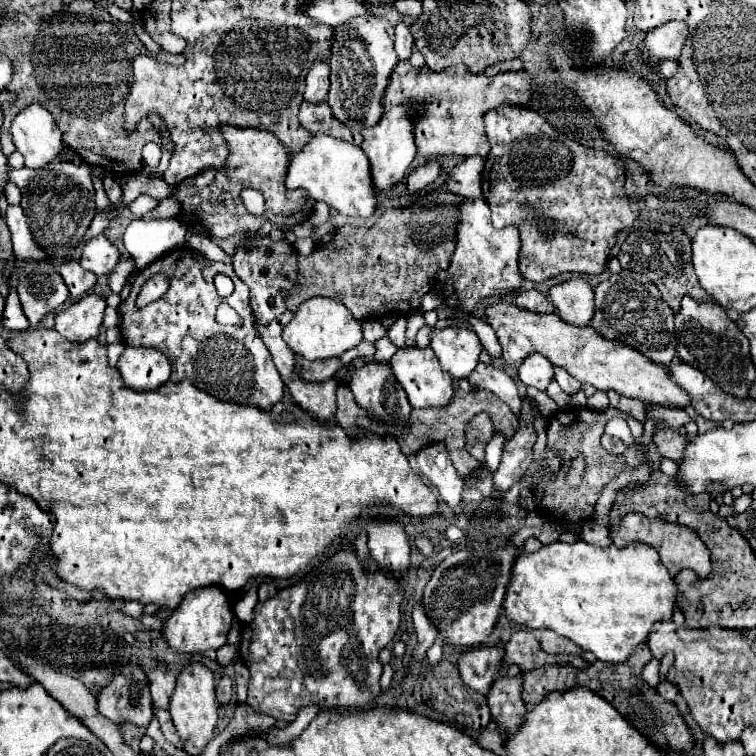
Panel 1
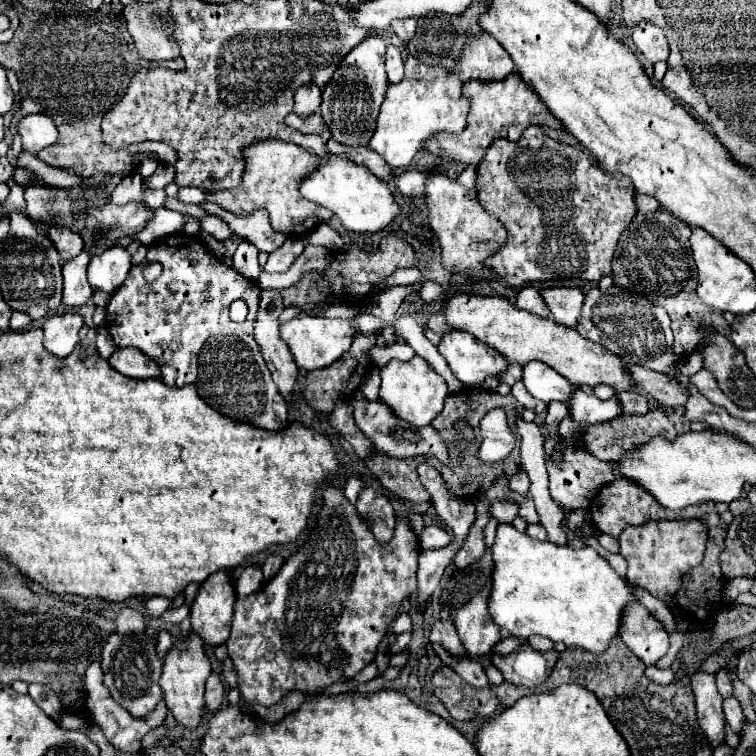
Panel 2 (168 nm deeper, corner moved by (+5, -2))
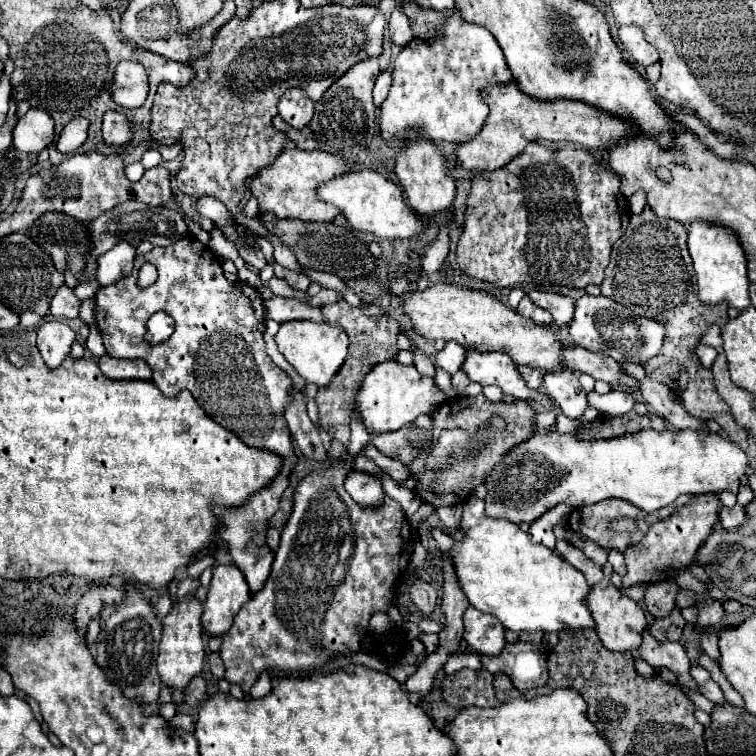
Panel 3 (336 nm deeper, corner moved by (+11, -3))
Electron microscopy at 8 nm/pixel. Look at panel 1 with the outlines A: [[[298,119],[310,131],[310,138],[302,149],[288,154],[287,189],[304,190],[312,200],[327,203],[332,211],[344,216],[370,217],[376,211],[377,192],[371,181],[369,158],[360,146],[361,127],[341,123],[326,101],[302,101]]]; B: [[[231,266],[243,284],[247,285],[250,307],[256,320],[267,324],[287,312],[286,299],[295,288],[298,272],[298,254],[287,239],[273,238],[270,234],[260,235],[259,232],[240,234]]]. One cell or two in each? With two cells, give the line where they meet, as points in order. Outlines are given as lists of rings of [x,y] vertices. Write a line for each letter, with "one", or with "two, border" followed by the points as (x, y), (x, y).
A: two, border (310, 132), (324, 132), (359, 146)
B: one

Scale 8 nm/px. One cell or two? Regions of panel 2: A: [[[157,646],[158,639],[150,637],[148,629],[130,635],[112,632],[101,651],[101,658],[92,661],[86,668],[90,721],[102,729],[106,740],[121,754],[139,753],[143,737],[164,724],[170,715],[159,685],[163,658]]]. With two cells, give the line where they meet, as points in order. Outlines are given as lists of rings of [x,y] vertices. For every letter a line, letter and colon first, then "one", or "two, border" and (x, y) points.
A: two, border (100, 659), (103, 684), (111, 696), (132, 714), (144, 715), (162, 700)

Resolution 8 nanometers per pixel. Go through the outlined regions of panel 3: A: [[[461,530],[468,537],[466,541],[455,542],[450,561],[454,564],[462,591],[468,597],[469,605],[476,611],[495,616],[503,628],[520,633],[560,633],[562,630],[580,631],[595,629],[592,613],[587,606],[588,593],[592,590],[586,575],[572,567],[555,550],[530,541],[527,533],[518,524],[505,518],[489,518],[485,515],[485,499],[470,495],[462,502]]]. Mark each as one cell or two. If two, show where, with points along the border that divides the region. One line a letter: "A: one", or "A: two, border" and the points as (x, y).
A: one

